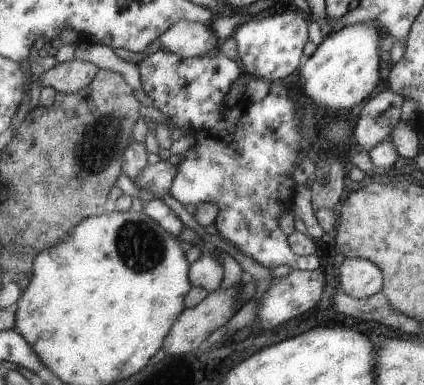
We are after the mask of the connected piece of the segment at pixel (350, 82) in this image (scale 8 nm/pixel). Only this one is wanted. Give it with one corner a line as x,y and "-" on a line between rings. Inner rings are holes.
369,23
350,24
333,29
308,57
301,68
301,84
308,98
327,114
343,115
339,110
349,110
367,98
379,82
379,32

